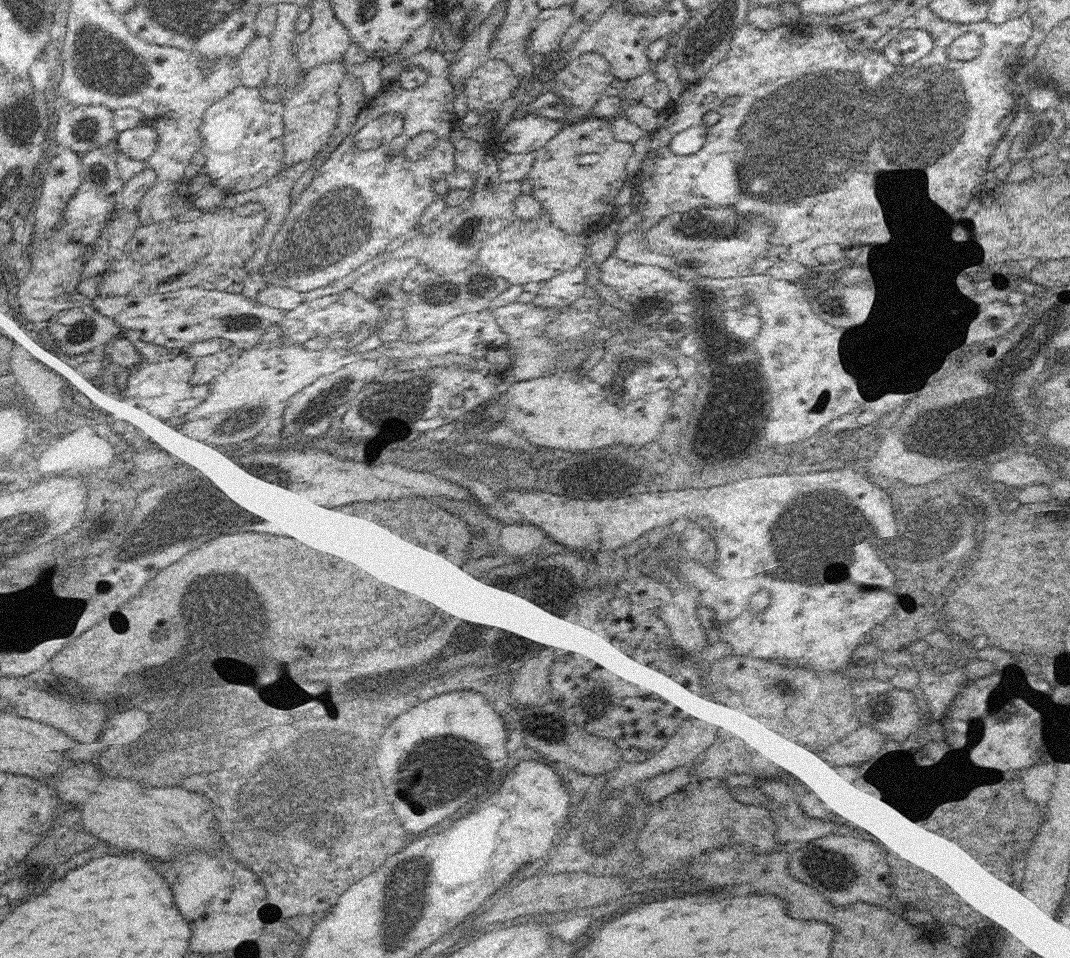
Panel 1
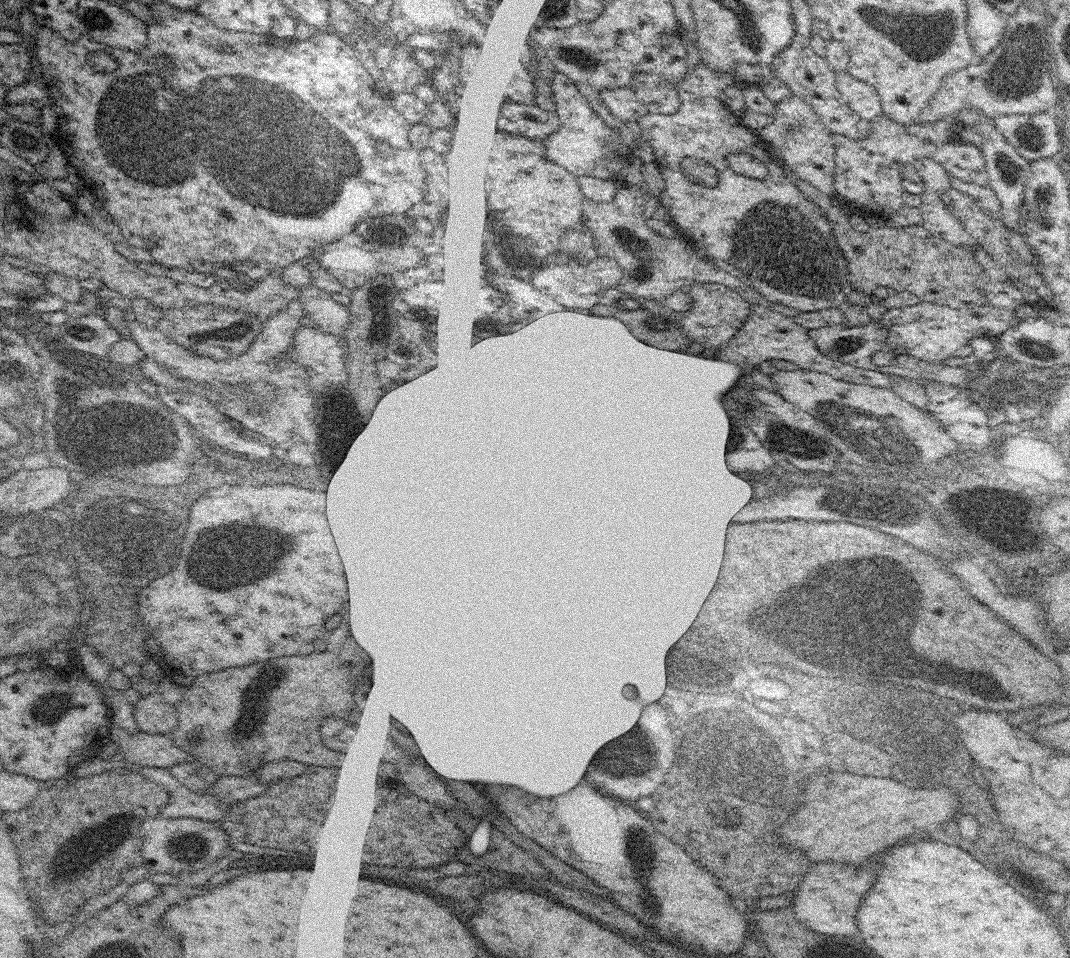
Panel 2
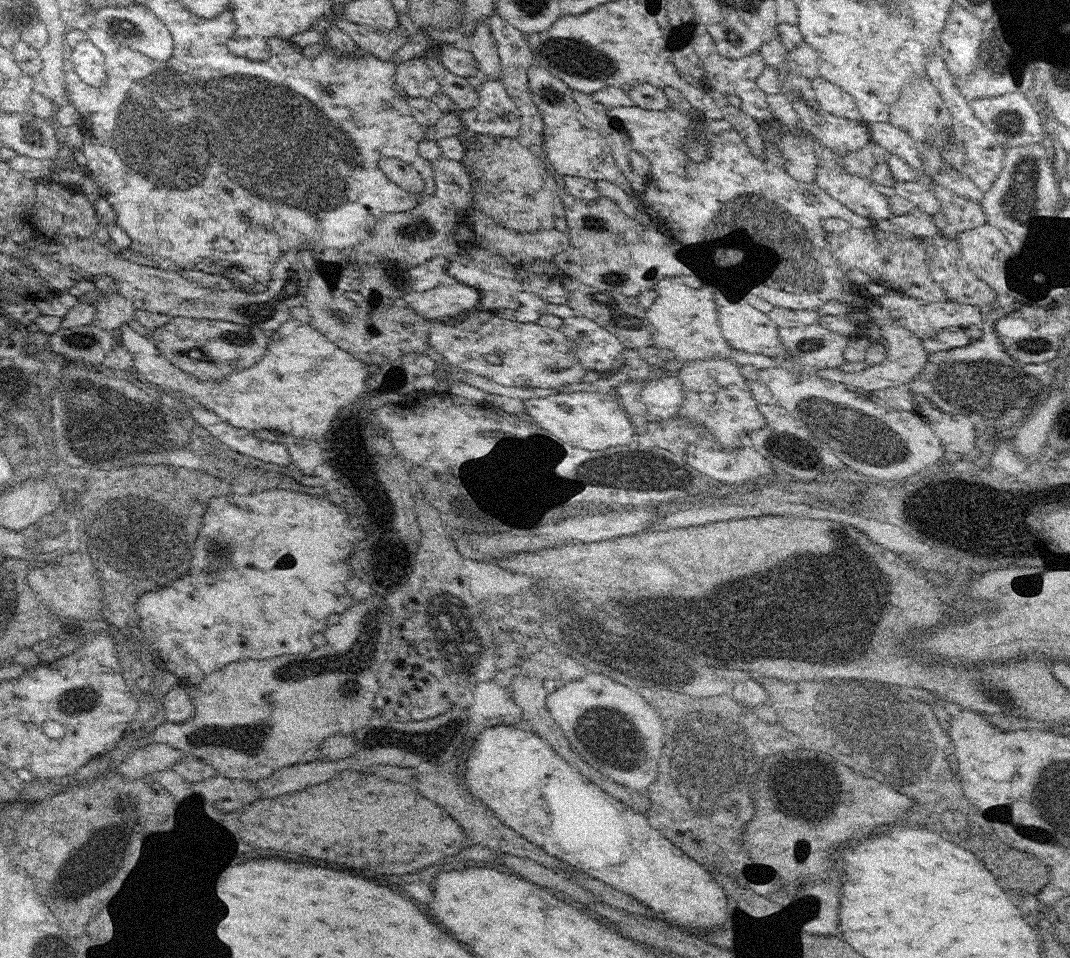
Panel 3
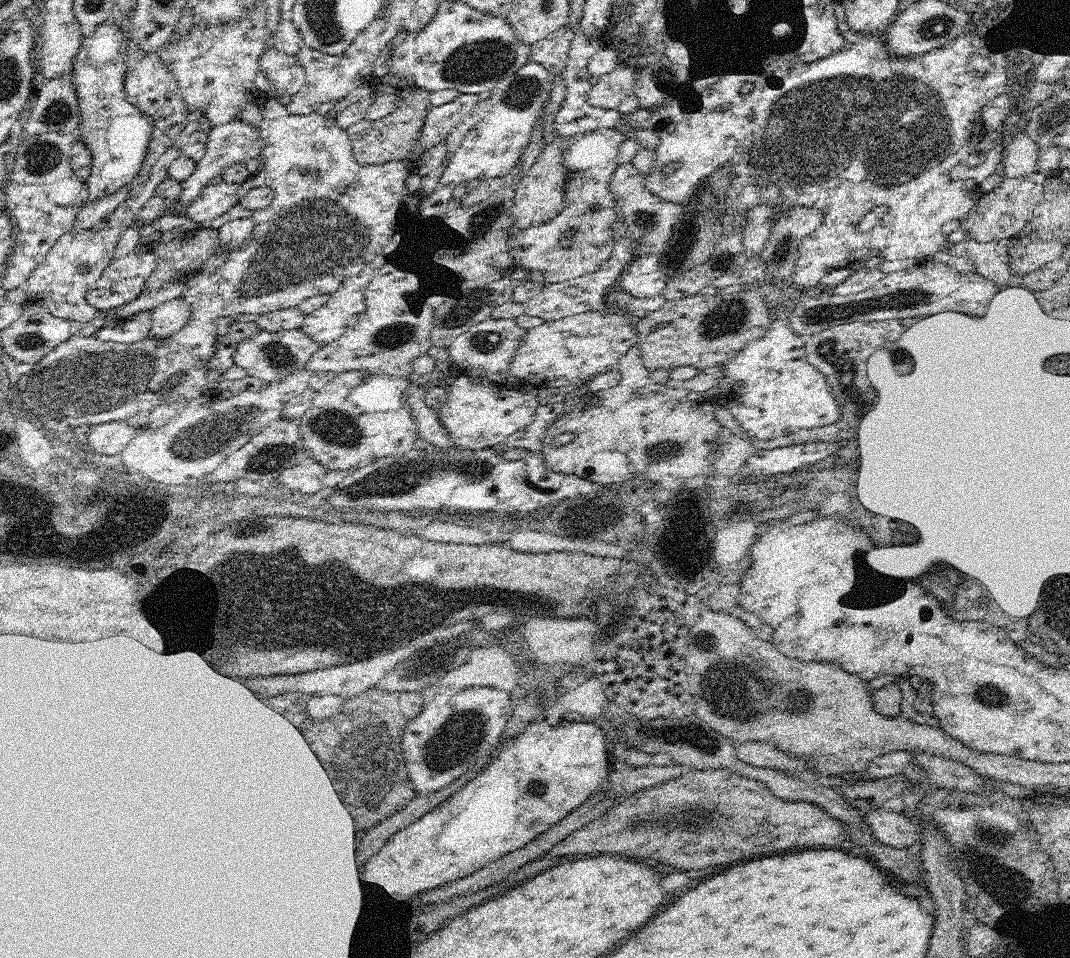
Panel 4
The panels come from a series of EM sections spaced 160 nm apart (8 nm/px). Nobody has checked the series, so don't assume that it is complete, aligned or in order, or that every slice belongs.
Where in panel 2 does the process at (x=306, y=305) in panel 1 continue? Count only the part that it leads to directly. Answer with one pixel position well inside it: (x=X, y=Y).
(x=768, y=336)

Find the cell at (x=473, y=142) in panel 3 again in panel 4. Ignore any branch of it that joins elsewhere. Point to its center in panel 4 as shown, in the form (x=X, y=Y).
(x=540, y=195)

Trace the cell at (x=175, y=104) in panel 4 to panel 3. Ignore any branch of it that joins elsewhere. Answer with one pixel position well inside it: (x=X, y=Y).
(x=921, y=111)

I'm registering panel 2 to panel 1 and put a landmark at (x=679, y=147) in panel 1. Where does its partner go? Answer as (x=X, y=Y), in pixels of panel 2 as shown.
(x=393, y=155)

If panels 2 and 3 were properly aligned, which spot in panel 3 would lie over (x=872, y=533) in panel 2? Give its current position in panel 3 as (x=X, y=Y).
(x=852, y=529)

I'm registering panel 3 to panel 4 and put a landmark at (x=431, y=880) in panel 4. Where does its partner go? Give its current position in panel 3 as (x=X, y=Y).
(x=638, y=880)

